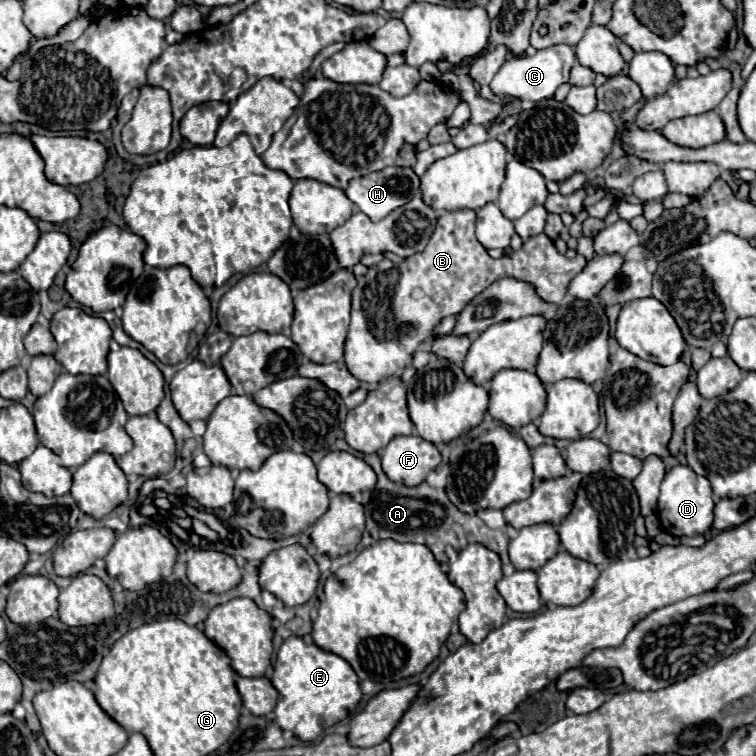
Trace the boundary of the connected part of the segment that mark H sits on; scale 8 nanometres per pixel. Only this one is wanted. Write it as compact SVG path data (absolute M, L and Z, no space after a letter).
M388 166L388 168L382 168L380 172L370 172L366 176L352 178L344 192L370 220L378 222L384 216L388 216L392 210L404 206L408 200L412 200L420 192L420 178L414 174L412 168Z

